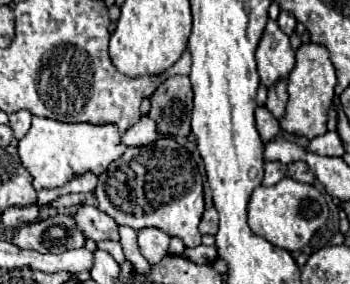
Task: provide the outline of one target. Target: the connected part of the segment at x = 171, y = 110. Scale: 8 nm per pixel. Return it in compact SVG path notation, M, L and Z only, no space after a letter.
M187 75L169 77L151 97L149 117L157 123L161 133L171 133L173 137L187 137L191 131L191 109L193 109L193 89Z

